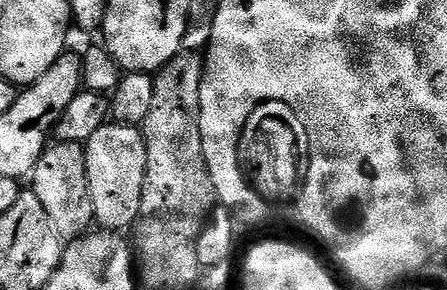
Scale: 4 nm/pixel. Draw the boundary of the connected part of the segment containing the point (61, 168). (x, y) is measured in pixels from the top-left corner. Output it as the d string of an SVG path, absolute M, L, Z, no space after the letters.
M52 142L38 158L30 177L30 191L38 194L46 214L60 235L61 241L79 240L93 227L94 217L90 202L90 186L86 178L86 154L84 144L74 142Z

